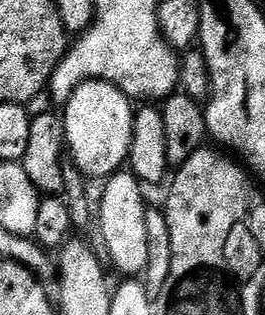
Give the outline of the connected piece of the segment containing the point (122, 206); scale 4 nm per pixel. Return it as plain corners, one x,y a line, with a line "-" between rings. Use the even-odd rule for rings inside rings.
119,171
106,181
104,201
101,204
101,226
105,241
108,242
109,264
115,266
122,275
145,274
148,263
148,223
146,211
148,202
142,194
143,182
129,171

